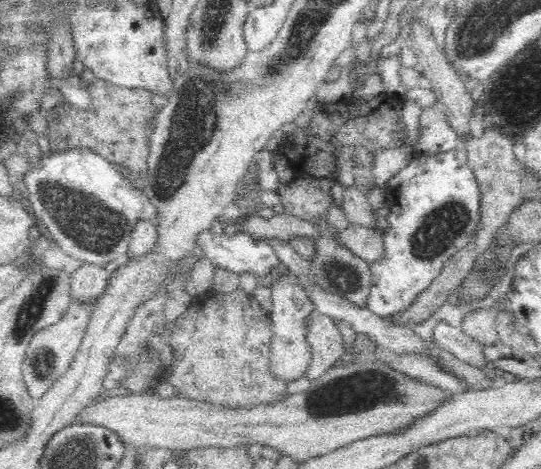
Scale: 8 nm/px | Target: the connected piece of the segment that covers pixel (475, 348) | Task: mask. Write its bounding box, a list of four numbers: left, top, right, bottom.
[433,320,499,382]

